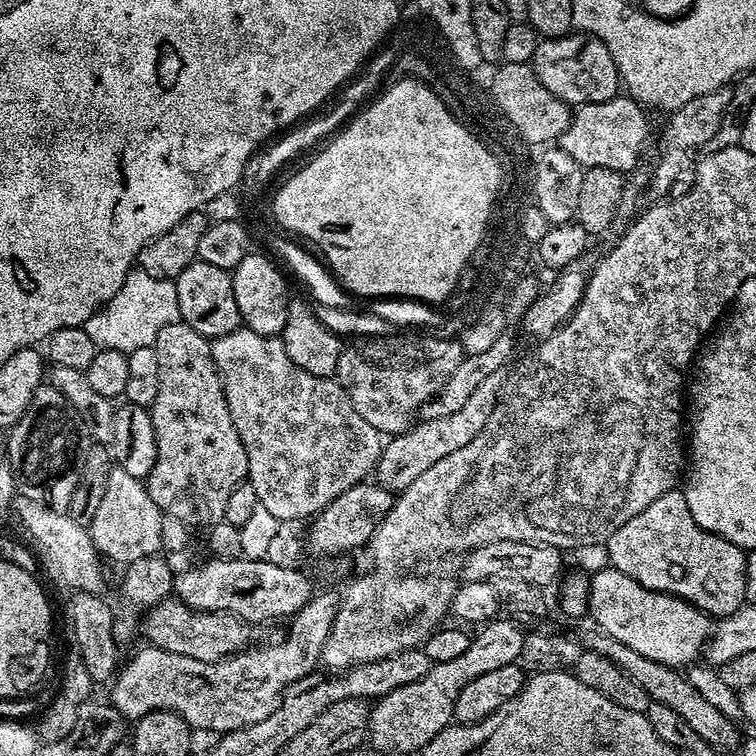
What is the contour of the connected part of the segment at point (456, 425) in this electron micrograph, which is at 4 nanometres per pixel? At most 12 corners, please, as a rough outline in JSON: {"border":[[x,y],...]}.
{"border":[[505,379],[478,382],[455,414],[381,447],[375,483],[399,494],[482,434]]}

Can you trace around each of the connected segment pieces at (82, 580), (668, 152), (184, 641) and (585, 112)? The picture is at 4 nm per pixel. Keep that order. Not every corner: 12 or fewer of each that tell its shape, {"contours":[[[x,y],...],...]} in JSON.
{"contours":[[[16,495],[10,505],[71,591],[101,593],[88,534],[67,513]],[[731,87],[690,98],[664,124],[650,188],[664,198],[707,149]],[[175,598],[142,616],[142,636],[170,654],[225,660],[253,625]],[[628,94],[581,104],[558,147],[584,169],[631,173],[648,140]]]}

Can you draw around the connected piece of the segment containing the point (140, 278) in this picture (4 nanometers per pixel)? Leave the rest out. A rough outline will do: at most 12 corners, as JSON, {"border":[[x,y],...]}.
{"border":[[134,268],[82,327],[97,349],[153,347],[175,283]]}

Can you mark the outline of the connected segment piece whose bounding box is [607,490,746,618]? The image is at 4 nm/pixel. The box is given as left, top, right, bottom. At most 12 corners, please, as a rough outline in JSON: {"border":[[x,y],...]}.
{"border":[[662,494],[611,567],[709,617],[746,601],[746,552]]}

